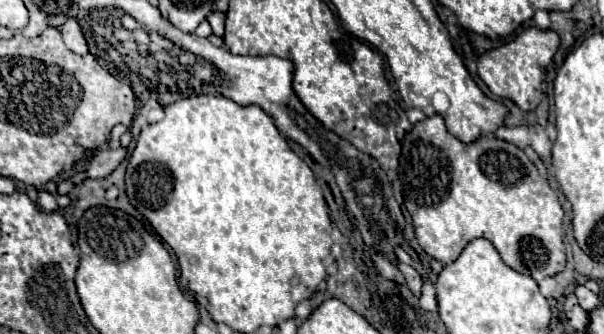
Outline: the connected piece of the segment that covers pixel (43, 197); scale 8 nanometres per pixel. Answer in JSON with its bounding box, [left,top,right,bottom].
[36,190,58,212]

